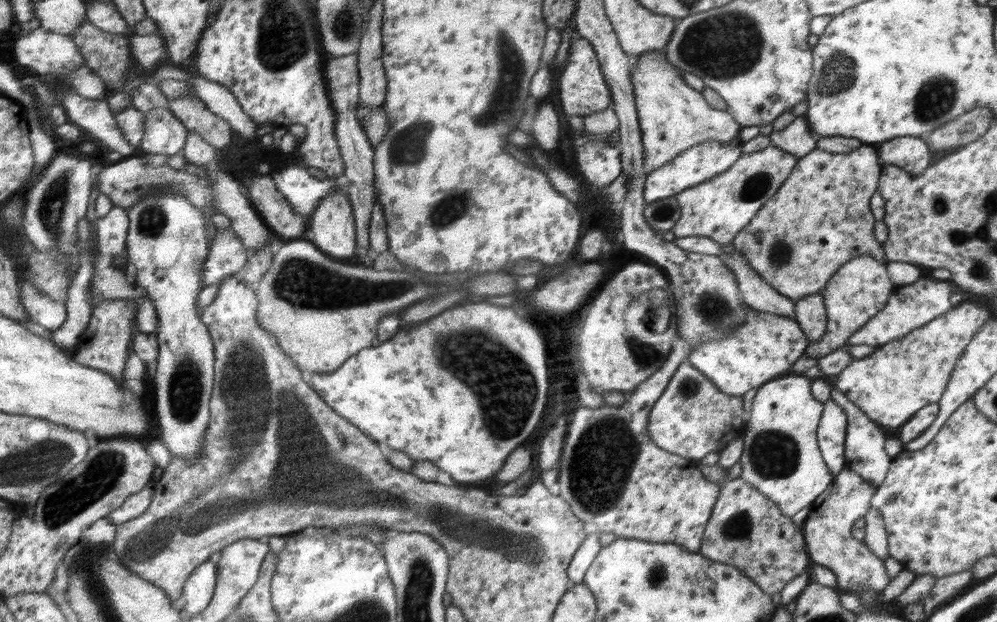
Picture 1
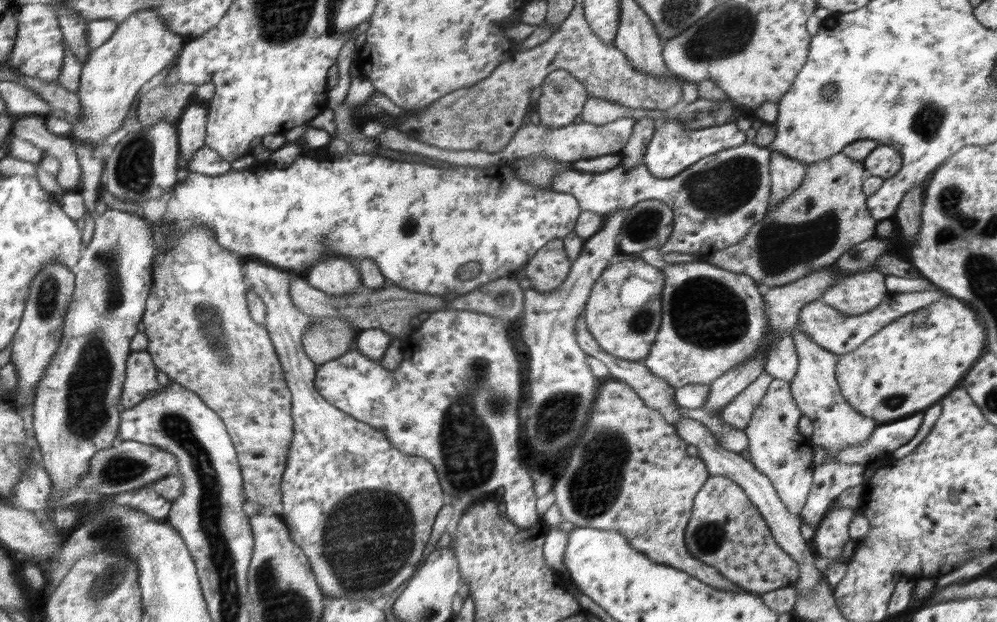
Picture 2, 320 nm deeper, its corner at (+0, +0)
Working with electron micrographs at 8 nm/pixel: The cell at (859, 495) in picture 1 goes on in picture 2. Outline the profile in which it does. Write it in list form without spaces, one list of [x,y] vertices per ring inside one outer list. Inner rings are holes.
[[[831,508],[820,521],[813,536],[819,559],[839,560],[843,546],[851,540],[849,526],[857,511],[857,508]]]

